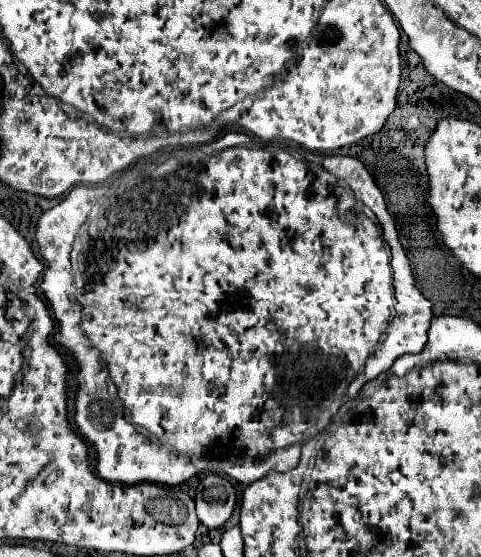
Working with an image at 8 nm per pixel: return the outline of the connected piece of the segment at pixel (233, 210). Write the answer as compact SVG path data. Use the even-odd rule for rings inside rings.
M231 131L213 143L213 147L219 151L215 155L205 155L197 147L189 147L189 149L177 149L171 153L161 153L161 157L143 159L137 165L133 165L129 171L117 173L113 179L107 181L107 185L74 187L63 199L63 203L45 211L39 219L37 243L39 243L39 251L43 255L43 259L45 259L45 273L43 273L39 289L51 303L55 319L59 324L55 343L65 347L77 359L79 369L77 369L77 395L75 395L75 423L77 423L77 429L83 435L83 439L87 439L97 449L95 469L105 481L123 483L123 485L155 481L155 483L165 483L165 485L177 487L185 483L187 479L191 479L191 475L199 473L199 467L191 463L191 455L205 455L205 453L211 453L211 457L215 457L215 459L229 457L229 461L225 461L225 473L229 473L231 477L235 477L237 481L241 481L245 485L265 477L273 469L289 471L299 463L301 445L305 441L309 441L311 437L315 437L317 431L321 431L323 427L329 425L331 417L337 413L337 407L343 403L345 393L347 393L347 399L353 399L355 393L367 381L371 381L379 373L387 371L397 357L401 357L405 353L419 353L427 343L427 329L429 329L429 323L433 317L431 303L415 287L410 261L399 241L399 231L397 231L395 219L391 217L381 189L375 185L375 181L369 175L369 171L365 169L365 165L353 157L321 155L321 153L313 153L307 149L301 151L301 157L305 157L305 161L303 161L303 159L291 157L283 149L273 149L273 153L271 153L261 147L257 147L257 149L239 147L239 145L249 145L249 143L251 143L251 139L245 133ZM97 199L99 199L99 219L87 229L87 233L85 233L87 237L81 237L79 249L75 249L75 259L73 259L75 275L71 275L69 253L73 249L75 235L77 235L79 227L87 221L91 207L97 203ZM74 281L77 285L79 304L77 301L73 301L73 293L76 291L73 286ZM139 429L147 429L149 433L157 435L159 441L149 441L149 437L145 437Z

